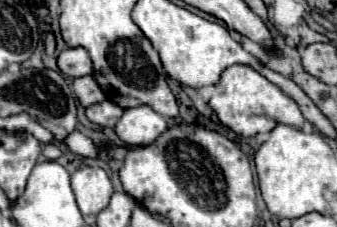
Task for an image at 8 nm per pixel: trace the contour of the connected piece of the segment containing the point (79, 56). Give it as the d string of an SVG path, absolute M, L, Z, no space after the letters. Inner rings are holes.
M81 46L65 48L57 58L57 66L69 78L81 78L81 76L93 74L93 62L91 62L87 50Z

